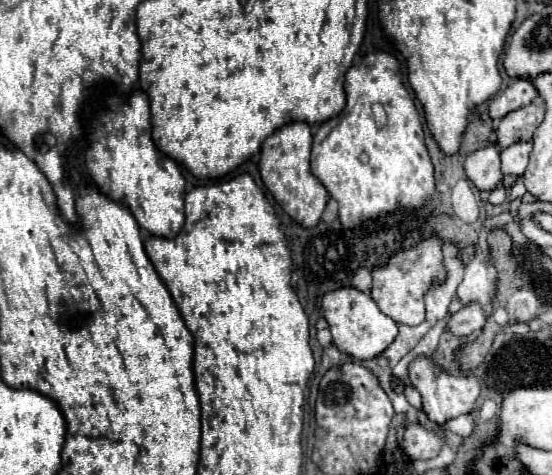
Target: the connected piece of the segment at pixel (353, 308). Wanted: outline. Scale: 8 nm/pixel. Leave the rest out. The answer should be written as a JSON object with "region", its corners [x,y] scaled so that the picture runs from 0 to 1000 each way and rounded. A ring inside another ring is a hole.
{"region":[[[618,606],[607,615],[592,615],[585,623],[582,648],[603,703],[603,724],[614,733],[614,741],[632,745],[647,758],[687,749],[719,707],[719,682],[683,648],[668,619],[658,619],[647,606]]]}

